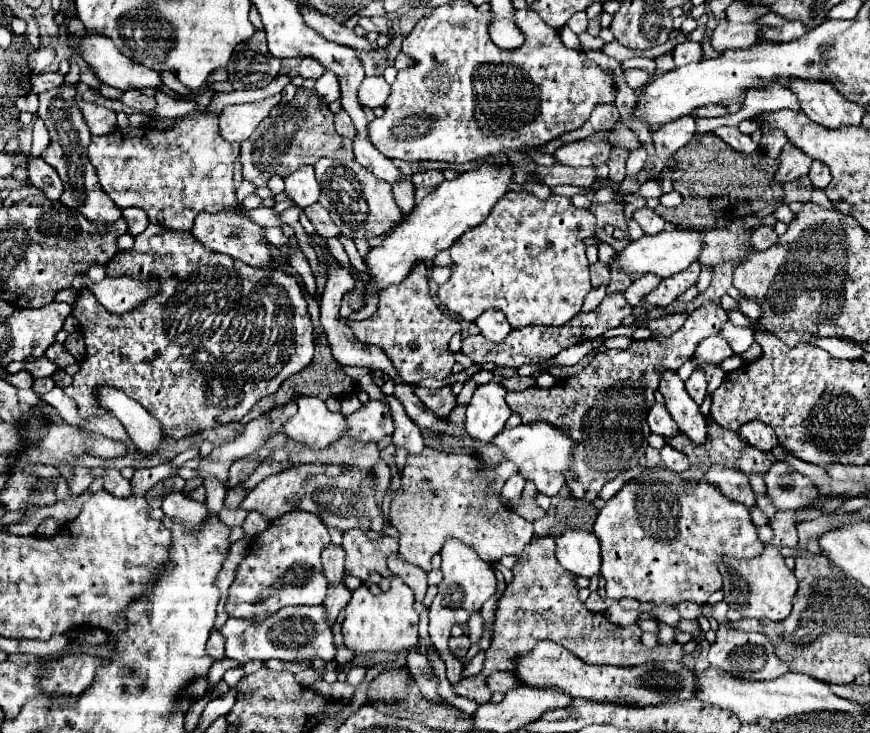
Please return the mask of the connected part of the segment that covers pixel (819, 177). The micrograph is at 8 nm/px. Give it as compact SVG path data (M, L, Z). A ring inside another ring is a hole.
M821 161L811 163L809 177L811 177L811 181L813 181L813 187L817 187L817 189L825 189L825 187L831 183L831 173L829 173L829 167L827 167L827 165L823 165Z

